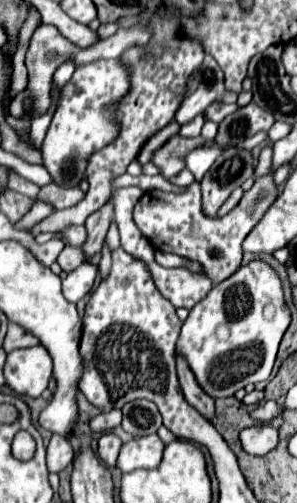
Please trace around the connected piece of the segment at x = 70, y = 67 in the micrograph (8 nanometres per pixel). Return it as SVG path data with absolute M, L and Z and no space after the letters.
M66 61L66 63L62 63L62 65L56 69L56 73L54 73L54 83L56 83L58 87L66 85L66 81L70 81L74 69L76 69L74 61Z

